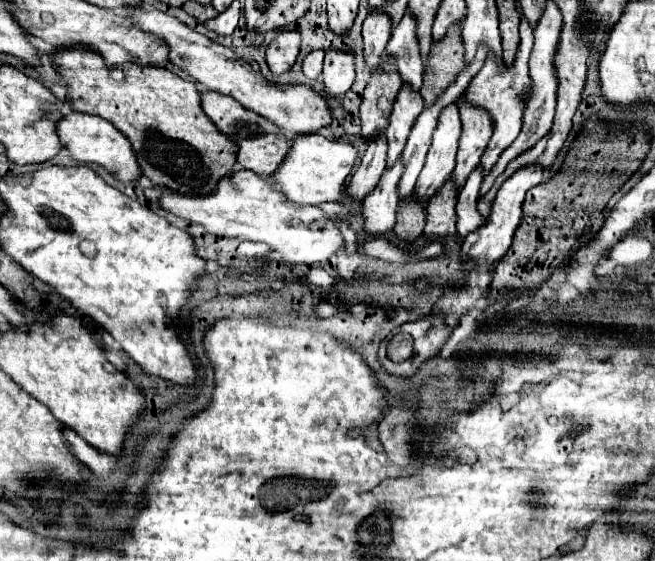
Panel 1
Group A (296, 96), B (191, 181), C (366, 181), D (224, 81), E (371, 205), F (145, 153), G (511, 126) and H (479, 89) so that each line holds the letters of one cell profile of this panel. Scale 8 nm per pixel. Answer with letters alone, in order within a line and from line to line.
A D
B F
C
E
G H

